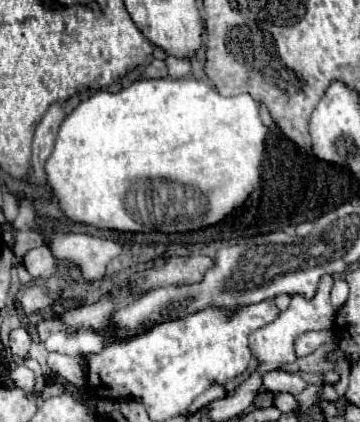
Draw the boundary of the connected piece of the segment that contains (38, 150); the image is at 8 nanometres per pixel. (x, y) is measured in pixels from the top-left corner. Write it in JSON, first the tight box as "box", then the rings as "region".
{"box":[32,101,66,185],"region":[[[56,101],[54,105],[50,105],[50,109],[46,111],[46,115],[42,117],[42,121],[36,127],[34,143],[32,143],[32,165],[34,165],[34,181],[40,183],[40,185],[46,185],[44,163],[54,149],[56,131],[58,131],[64,117],[66,117],[64,103]]]}

